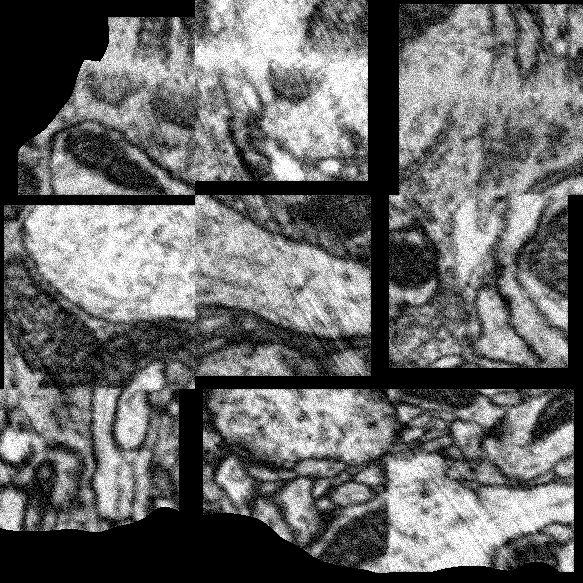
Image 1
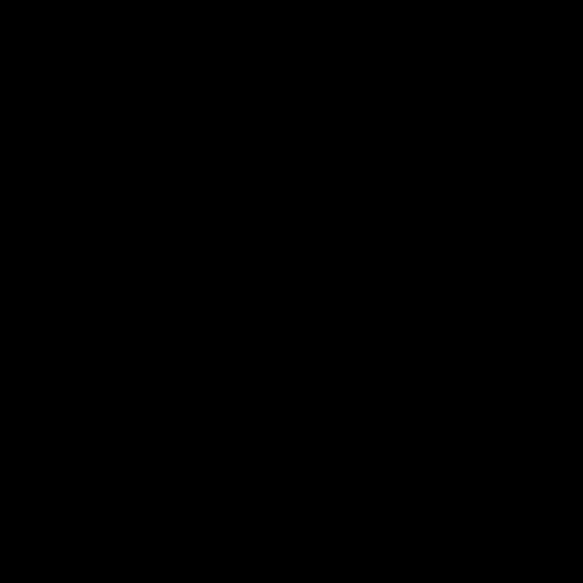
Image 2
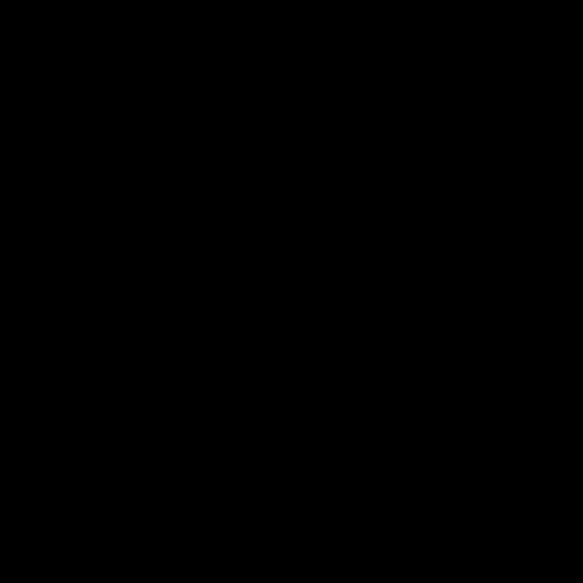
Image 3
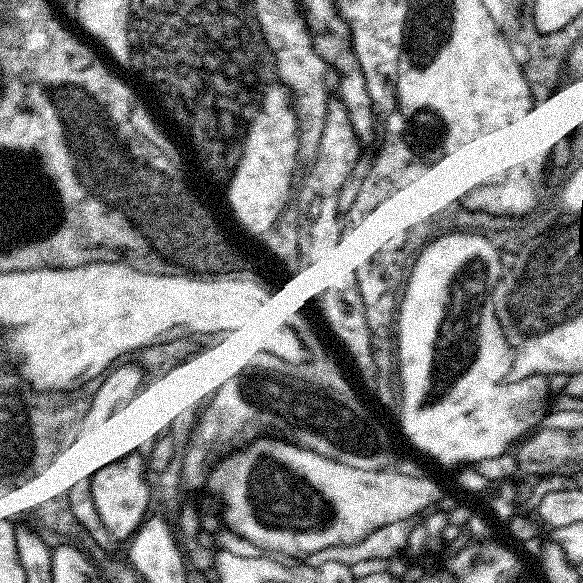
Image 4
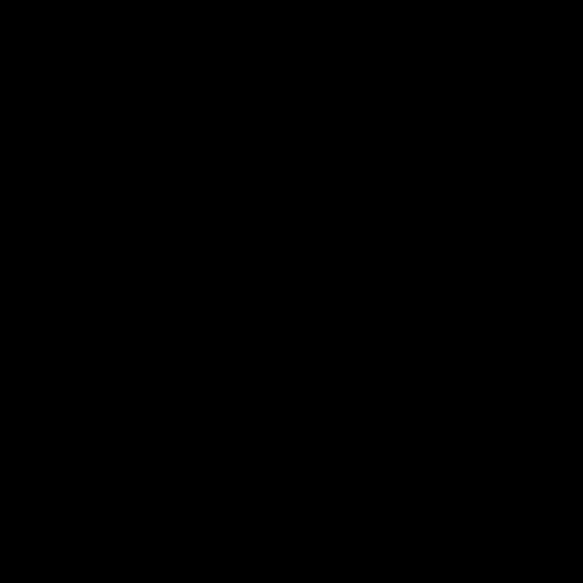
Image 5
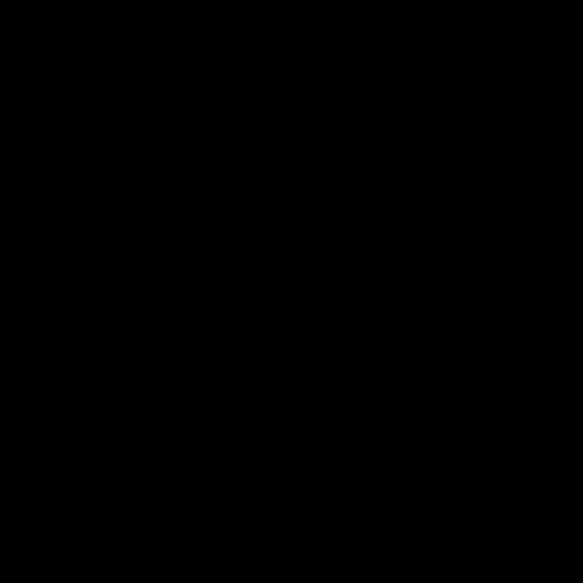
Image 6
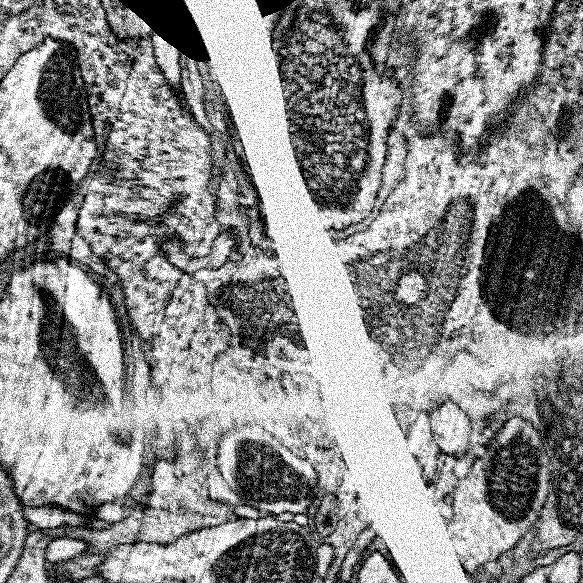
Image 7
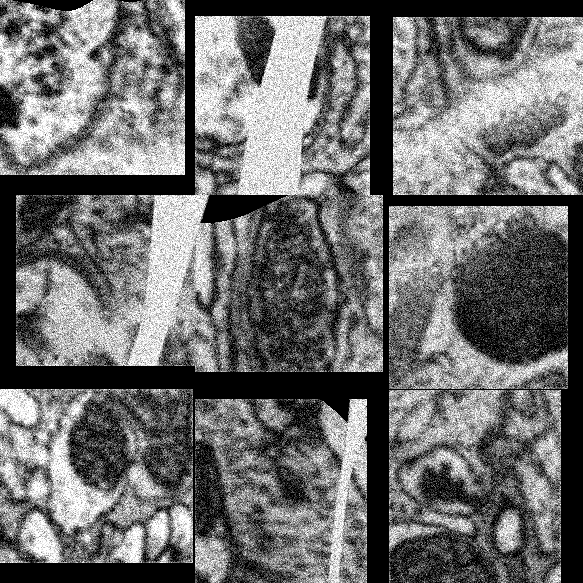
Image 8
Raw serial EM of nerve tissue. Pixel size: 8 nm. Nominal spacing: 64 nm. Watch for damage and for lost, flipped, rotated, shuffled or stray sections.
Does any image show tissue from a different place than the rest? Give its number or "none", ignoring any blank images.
none

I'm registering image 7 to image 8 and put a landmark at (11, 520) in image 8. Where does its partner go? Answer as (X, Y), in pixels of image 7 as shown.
(349, 554)

